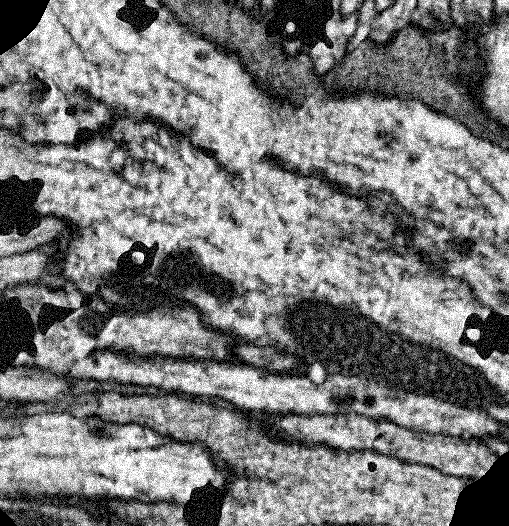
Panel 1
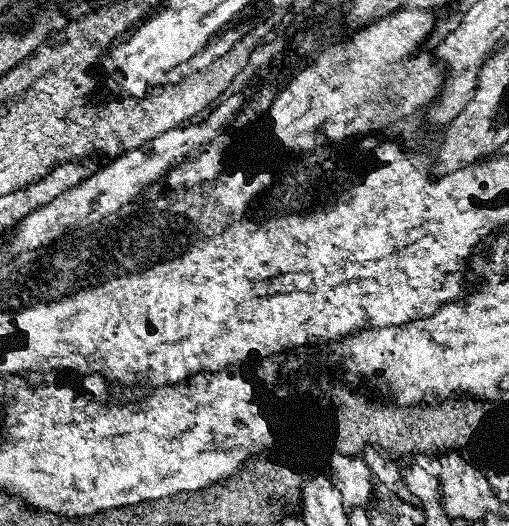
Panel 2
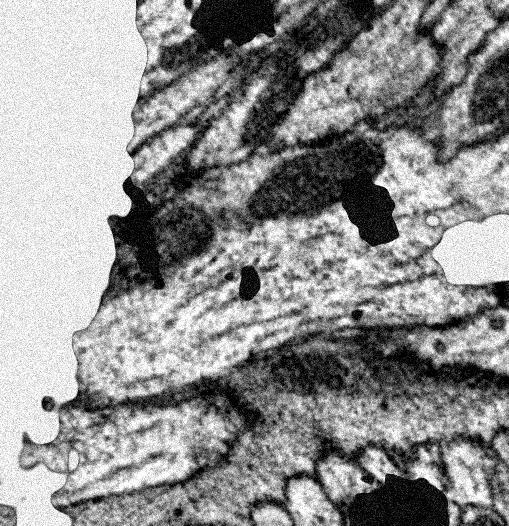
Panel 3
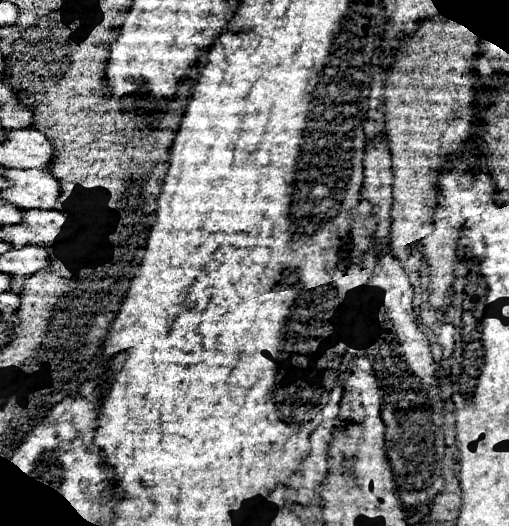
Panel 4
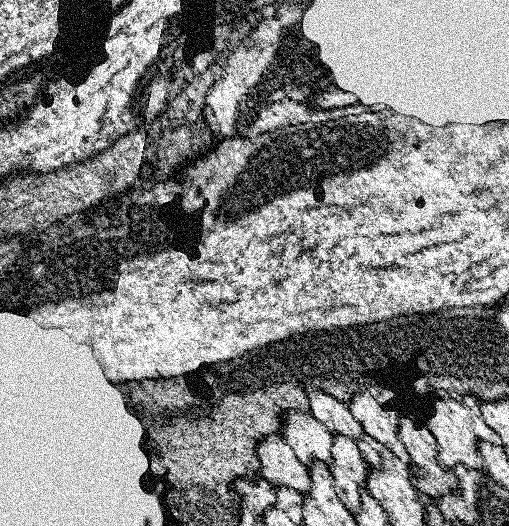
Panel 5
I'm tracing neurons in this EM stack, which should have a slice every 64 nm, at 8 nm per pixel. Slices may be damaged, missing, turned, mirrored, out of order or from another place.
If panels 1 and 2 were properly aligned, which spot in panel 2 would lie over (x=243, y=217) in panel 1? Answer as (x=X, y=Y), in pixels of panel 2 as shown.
(x=296, y=274)

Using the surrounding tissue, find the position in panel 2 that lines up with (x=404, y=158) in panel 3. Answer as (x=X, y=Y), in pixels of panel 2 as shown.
(x=408, y=163)

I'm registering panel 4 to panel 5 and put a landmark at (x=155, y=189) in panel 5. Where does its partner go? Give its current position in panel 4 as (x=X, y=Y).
(x=350, y=213)

